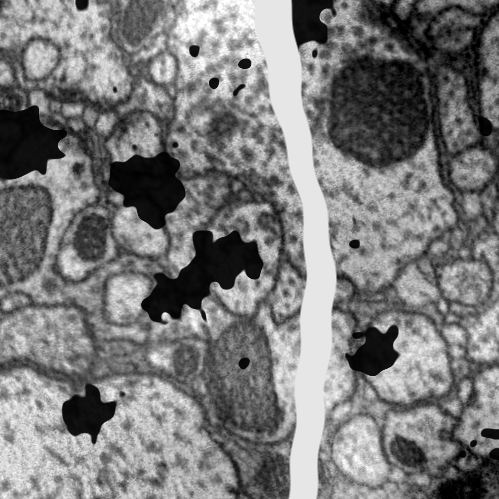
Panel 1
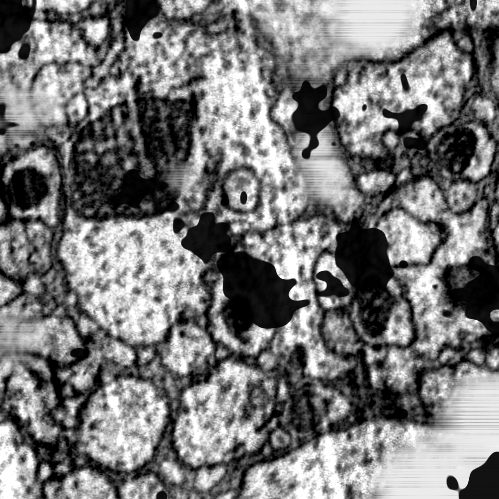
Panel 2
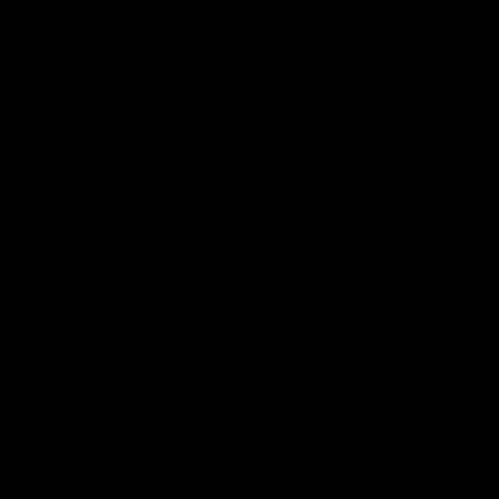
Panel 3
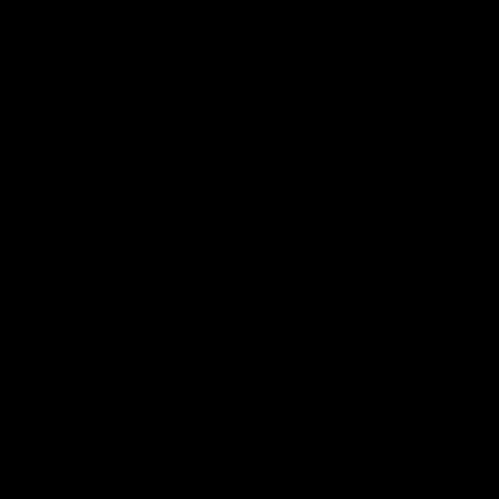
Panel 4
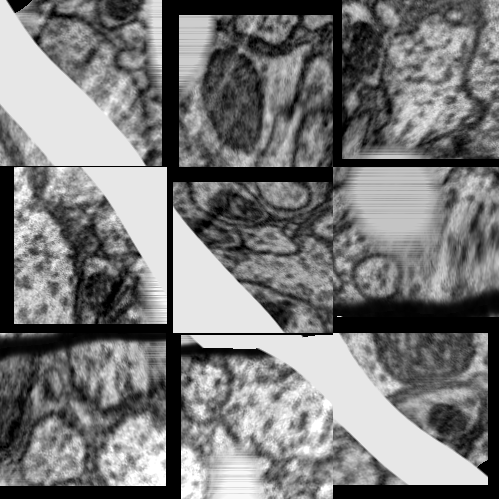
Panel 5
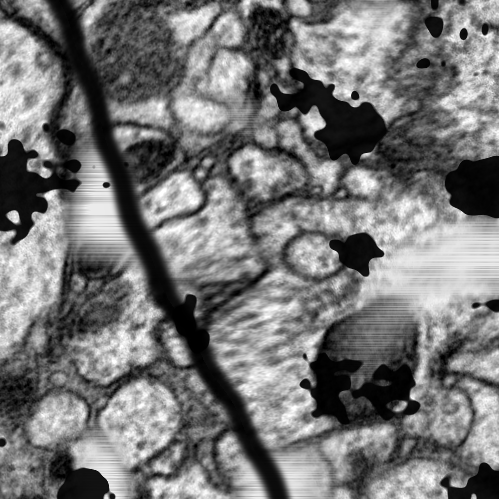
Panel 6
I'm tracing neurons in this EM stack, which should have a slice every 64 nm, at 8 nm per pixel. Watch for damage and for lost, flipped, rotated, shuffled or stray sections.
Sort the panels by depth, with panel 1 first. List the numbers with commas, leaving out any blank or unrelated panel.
1, 6, 5, 2

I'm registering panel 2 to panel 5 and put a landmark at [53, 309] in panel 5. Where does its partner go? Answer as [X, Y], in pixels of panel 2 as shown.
[297, 473]

